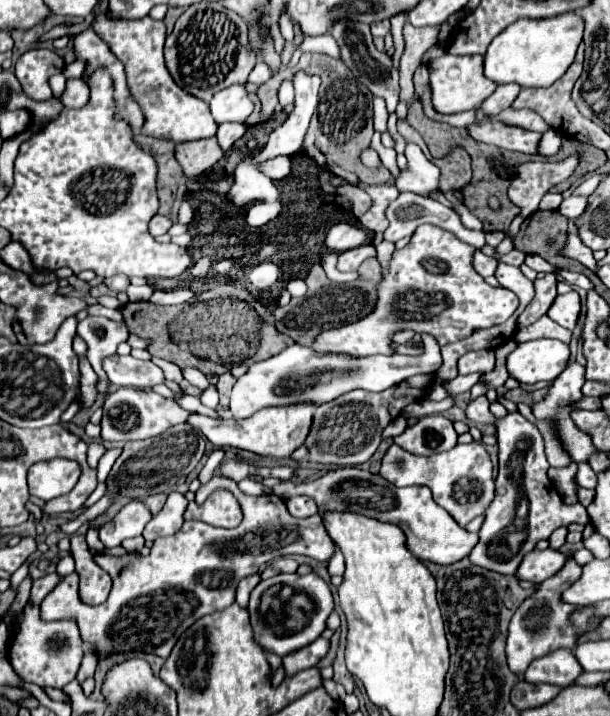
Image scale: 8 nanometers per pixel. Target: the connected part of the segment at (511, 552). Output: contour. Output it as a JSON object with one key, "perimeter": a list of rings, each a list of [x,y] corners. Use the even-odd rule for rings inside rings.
{"perimeter":[[[509,412],[503,418],[495,420],[497,442],[499,442],[499,474],[495,480],[495,498],[485,512],[485,522],[479,530],[479,542],[471,550],[469,560],[485,570],[499,574],[515,574],[521,558],[535,548],[543,538],[549,538],[559,526],[569,526],[573,522],[587,526],[589,514],[579,502],[573,506],[563,504],[553,482],[547,478],[549,464],[543,452],[543,436],[539,428],[523,418],[519,412]],[[515,468],[521,468],[521,482],[511,478]],[[527,498],[529,510],[523,516],[517,516],[519,500]]]}

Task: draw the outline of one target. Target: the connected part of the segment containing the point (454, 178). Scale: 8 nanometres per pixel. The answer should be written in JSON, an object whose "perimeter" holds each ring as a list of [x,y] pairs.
{"perimeter":[[[455,148],[445,158],[433,158],[430,152],[425,156],[440,169],[439,184],[442,193],[449,190],[459,190],[471,180],[471,158],[463,148]]]}

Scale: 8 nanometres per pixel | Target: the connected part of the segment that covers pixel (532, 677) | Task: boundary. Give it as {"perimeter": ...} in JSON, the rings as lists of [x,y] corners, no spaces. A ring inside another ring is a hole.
{"perimeter":[[[553,650],[529,664],[525,670],[525,680],[531,684],[557,684],[561,688],[571,686],[573,680],[581,674],[581,666],[573,654],[573,650]]]}

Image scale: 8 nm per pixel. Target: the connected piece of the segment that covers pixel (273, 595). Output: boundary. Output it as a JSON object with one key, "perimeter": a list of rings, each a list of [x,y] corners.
{"perimeter":[[[315,572],[307,576],[299,574],[279,574],[269,580],[261,580],[249,600],[249,618],[255,642],[277,656],[287,656],[309,646],[327,628],[327,618],[333,612],[335,602],[329,586]]]}

